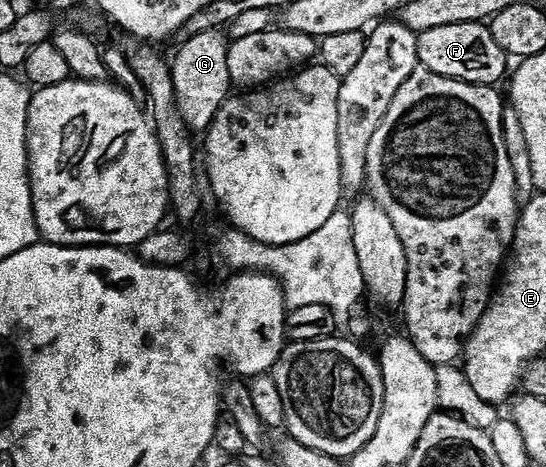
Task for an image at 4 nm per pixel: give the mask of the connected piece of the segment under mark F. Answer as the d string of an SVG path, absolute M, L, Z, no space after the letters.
M476 20L451 22L451 26L434 26L432 30L418 32L417 62L420 67L447 78L459 78L472 84L496 85L497 79L506 75L507 57L499 42L495 42L488 23Z

